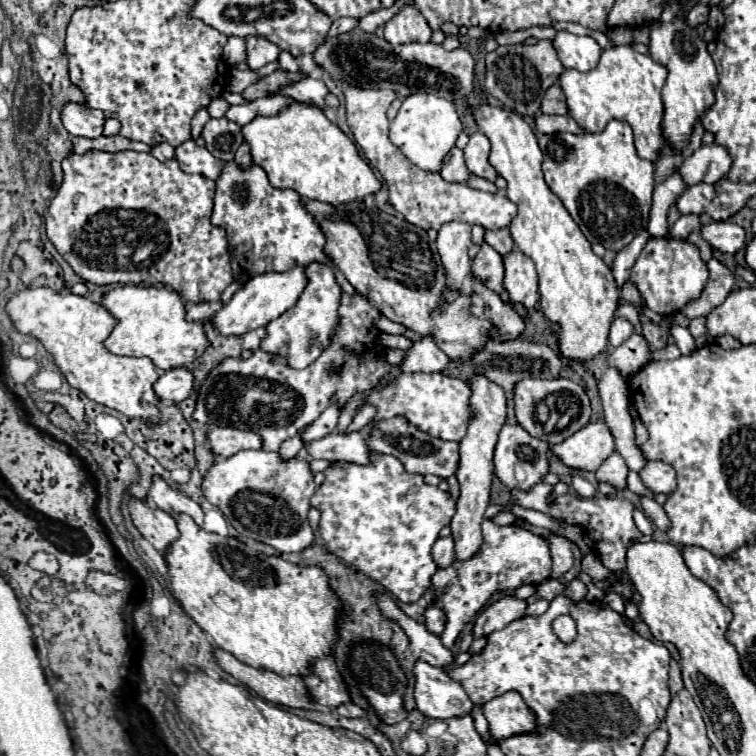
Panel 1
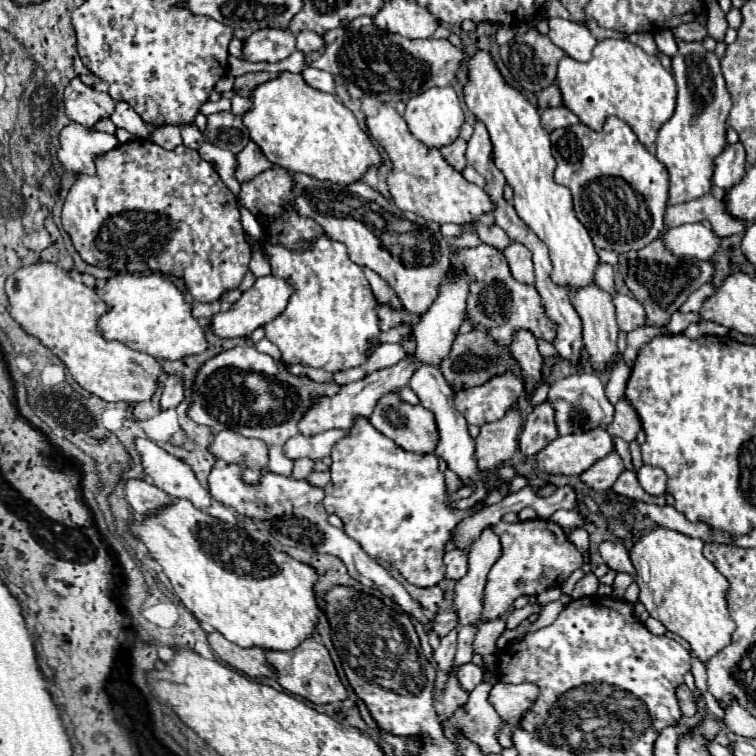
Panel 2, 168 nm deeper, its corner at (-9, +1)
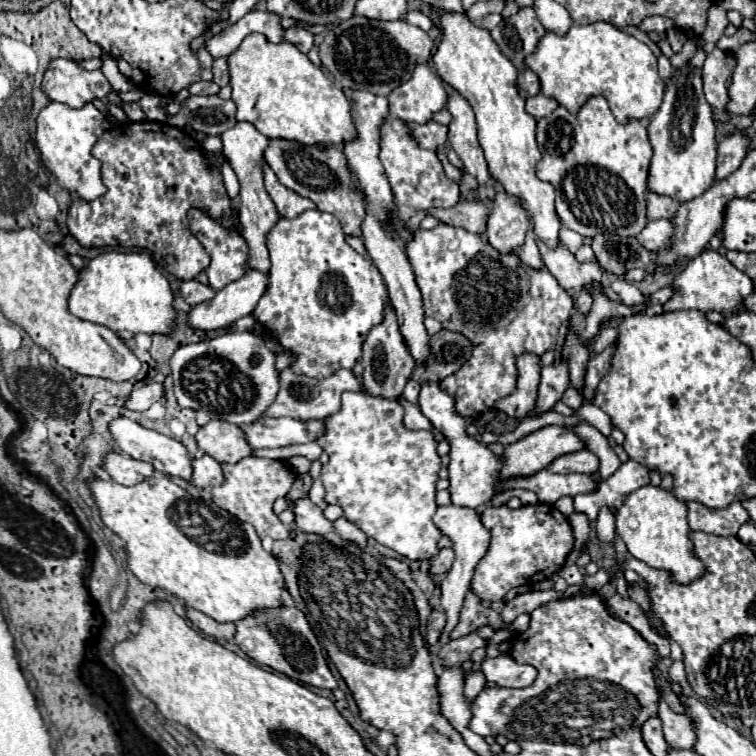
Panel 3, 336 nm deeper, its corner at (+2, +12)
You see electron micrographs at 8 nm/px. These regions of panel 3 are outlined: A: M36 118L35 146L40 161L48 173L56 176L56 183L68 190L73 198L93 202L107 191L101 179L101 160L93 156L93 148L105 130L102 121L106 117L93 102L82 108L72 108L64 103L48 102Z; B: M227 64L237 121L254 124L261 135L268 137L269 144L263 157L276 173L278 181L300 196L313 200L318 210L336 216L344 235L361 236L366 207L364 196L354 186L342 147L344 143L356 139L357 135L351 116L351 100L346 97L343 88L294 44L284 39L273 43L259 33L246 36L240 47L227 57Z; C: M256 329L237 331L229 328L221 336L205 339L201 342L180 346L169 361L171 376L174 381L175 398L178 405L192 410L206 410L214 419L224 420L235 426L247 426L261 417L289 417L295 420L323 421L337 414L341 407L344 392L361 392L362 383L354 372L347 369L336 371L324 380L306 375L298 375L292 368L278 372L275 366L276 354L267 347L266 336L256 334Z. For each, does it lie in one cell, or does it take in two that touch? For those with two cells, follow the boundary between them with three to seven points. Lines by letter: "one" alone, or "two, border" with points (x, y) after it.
A: one
B: two, border (269, 139), (285, 138), (294, 139), (306, 145), (318, 143), (338, 144), (341, 146)
C: two, border (279, 372), (279, 387), (272, 401), (262, 412), (263, 416)

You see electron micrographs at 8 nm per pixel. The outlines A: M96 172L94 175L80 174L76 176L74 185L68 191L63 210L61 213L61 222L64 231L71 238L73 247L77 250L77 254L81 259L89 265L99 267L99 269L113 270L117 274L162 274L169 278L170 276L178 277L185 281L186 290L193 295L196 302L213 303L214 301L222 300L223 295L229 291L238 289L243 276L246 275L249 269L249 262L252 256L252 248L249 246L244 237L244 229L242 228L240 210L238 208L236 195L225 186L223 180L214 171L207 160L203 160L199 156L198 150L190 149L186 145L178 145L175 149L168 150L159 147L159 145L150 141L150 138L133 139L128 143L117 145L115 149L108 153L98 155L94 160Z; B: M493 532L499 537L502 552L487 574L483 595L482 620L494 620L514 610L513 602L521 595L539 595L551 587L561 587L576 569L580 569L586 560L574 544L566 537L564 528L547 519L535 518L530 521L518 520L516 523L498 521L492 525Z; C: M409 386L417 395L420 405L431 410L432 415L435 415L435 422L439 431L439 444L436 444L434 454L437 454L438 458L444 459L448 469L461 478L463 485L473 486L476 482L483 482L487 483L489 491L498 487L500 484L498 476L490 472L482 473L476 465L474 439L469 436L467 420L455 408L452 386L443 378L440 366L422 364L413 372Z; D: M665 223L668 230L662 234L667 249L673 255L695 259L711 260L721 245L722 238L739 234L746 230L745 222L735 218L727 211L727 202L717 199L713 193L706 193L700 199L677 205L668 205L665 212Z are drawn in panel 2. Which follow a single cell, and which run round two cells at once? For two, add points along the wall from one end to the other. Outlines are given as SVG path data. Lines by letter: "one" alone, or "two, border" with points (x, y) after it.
A: one
B: one
C: one
D: two, border (668, 228), (679, 224), (703, 221), (721, 238)

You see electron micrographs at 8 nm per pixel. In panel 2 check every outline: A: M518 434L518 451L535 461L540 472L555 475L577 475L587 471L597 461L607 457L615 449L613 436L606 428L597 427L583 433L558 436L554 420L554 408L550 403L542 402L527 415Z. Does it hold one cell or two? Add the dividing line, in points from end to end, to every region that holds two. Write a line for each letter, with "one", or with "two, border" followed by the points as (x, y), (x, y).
A: two, border (557, 435), (545, 446), (533, 459)

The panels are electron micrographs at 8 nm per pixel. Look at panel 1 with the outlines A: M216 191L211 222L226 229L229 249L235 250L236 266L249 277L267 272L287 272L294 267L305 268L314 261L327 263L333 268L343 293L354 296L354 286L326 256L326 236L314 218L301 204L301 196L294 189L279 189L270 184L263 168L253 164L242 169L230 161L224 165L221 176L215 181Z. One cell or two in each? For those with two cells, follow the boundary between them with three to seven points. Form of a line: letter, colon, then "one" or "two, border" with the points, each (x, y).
A: one

